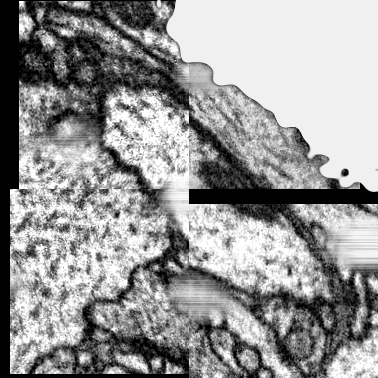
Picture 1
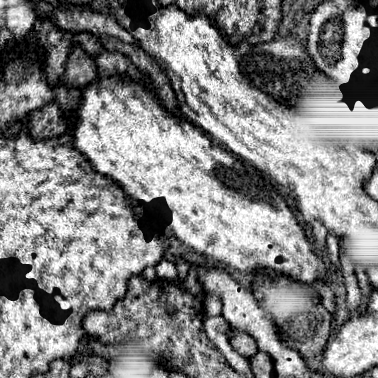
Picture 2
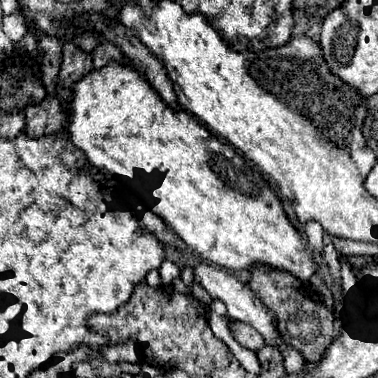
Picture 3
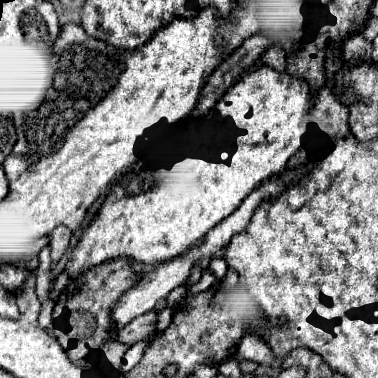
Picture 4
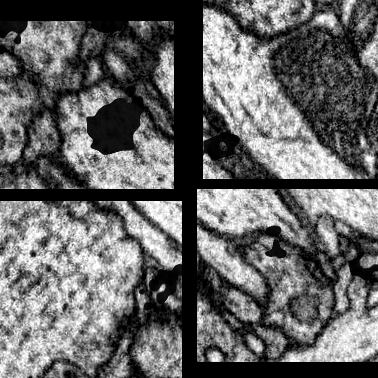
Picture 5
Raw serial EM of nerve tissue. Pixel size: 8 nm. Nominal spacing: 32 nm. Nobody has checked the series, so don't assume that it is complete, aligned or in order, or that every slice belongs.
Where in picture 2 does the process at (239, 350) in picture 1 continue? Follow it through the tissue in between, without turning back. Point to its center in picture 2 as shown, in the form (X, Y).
(241, 342)

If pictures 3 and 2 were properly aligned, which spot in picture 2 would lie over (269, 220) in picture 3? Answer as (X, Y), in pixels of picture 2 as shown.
(272, 220)

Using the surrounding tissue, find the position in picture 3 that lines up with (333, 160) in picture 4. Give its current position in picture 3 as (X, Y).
(37, 160)

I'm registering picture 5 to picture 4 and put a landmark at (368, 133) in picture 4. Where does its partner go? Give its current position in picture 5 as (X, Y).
(5, 153)

